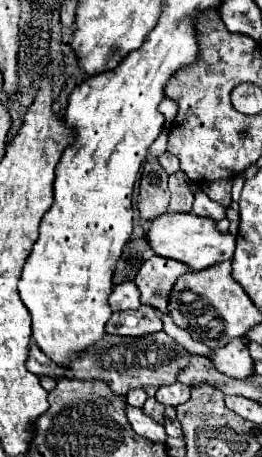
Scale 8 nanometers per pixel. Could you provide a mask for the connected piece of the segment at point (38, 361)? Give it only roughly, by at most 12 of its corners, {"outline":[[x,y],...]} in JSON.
{"outline":[[31,343],[27,369],[37,377],[65,379],[65,369]]}

